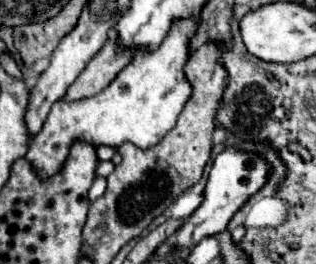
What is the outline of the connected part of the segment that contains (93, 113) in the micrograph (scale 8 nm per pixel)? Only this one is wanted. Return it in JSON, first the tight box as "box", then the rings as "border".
{"box":[25,16,197,178],"border":[[[197,16],[177,22],[157,50],[139,50],[131,64],[125,66],[103,92],[77,102],[55,102],[41,132],[31,140],[25,158],[39,168],[43,178],[49,178],[61,170],[75,138],[87,140],[95,146],[121,146],[127,140],[139,148],[155,146],[175,126],[179,112],[185,102],[189,102],[189,94],[193,94],[183,72],[185,62],[191,58],[185,46],[189,46],[189,34],[193,34],[193,30],[197,30]]]}

